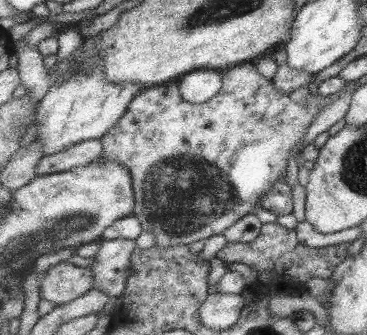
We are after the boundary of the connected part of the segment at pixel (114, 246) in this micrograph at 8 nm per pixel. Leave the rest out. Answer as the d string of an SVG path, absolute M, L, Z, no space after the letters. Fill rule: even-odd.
M116 239L102 241L101 248L94 256L94 264L89 266L94 273L95 289L109 294L109 296L124 296L128 287L128 273L132 266L132 257L137 250L137 242L135 240Z

